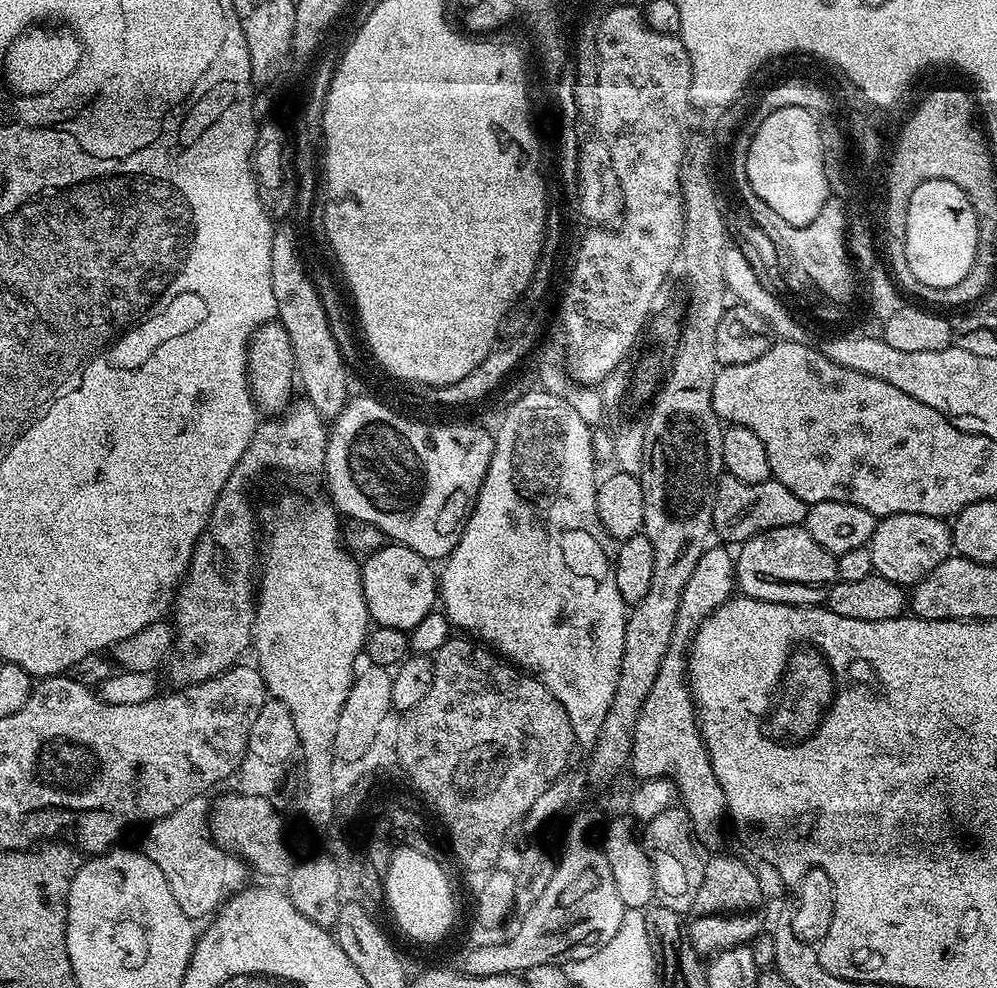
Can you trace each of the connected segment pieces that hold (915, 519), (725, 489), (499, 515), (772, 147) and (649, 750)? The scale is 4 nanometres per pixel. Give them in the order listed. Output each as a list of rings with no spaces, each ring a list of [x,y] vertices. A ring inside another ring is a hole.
[[[894,514],[877,519],[876,529],[867,545],[870,558],[874,558],[873,573],[901,586],[915,586],[934,566],[942,566],[953,555],[952,529],[947,519],[930,514]]]
[[[724,474],[716,481],[714,502],[712,503],[712,530],[718,537],[732,546],[739,546],[759,532],[775,528],[795,528],[803,525],[809,505],[805,504],[794,490],[782,486],[776,479],[747,484],[738,478]],[[732,543],[732,544],[731,544]]]
[[[543,390],[527,392],[518,402],[507,405],[508,413],[500,424],[500,429],[495,429],[494,454],[490,458],[490,466],[486,470],[486,478],[480,487],[480,493],[476,499],[476,506],[464,525],[464,533],[460,535],[460,541],[456,548],[443,561],[442,571],[438,576],[438,600],[442,605],[444,615],[448,617],[458,629],[465,628],[465,633],[479,638],[485,645],[491,646],[501,657],[507,658],[517,669],[523,670],[536,677],[562,702],[562,710],[566,710],[566,718],[570,718],[572,734],[577,745],[585,750],[591,749],[599,738],[602,724],[611,710],[611,702],[614,701],[615,691],[618,690],[618,674],[622,666],[622,650],[626,642],[626,605],[622,594],[618,594],[618,582],[613,557],[604,549],[602,541],[596,537],[598,533],[598,521],[596,519],[596,460],[592,457],[593,429],[586,422],[582,422],[581,415],[570,406],[563,395],[555,396]]]
[[[786,106],[782,110],[774,110],[774,114],[755,125],[745,158],[745,174],[754,194],[762,198],[764,207],[772,211],[777,221],[785,220],[785,225],[794,228],[805,228],[807,224],[814,222],[814,218],[821,216],[828,204],[827,172],[820,172],[820,154],[826,147],[826,141],[820,137],[820,124],[816,120],[819,119],[814,113],[802,106]]]
[[[727,547],[724,548],[705,548],[702,558],[698,558],[694,574],[690,574],[690,582],[686,582],[682,590],[676,625],[672,631],[672,646],[662,658],[658,678],[654,678],[654,686],[650,686],[650,694],[646,695],[637,714],[630,759],[630,771],[640,776],[636,778],[641,781],[667,778],[672,782],[679,803],[688,812],[692,835],[705,849],[712,848],[708,850],[719,849],[716,847],[724,840],[724,832],[720,827],[726,824],[726,809],[722,788],[714,778],[708,754],[704,751],[704,741],[700,738],[696,705],[692,702],[692,693],[688,687],[684,651],[689,647],[696,625],[734,595],[734,556],[731,551],[727,552]]]

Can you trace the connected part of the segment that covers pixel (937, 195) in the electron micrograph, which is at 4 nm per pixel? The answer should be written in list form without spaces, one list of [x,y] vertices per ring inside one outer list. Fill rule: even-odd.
[[[922,182],[922,186],[910,194],[909,210],[905,216],[905,256],[918,282],[935,288],[962,282],[962,278],[970,274],[970,266],[974,266],[978,246],[978,218],[974,207],[954,182]]]

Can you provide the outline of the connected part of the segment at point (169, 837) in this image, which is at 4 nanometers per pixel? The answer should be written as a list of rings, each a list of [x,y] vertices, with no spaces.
[[[207,795],[190,798],[182,806],[166,814],[161,820],[147,825],[148,837],[144,840],[144,855],[166,874],[170,882],[170,891],[178,906],[194,922],[200,922],[203,916],[211,917],[223,905],[226,899],[224,887],[228,884],[228,860],[223,848],[217,846],[210,835],[210,800]]]

